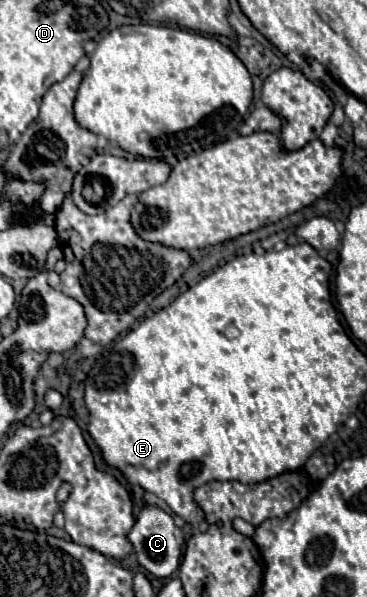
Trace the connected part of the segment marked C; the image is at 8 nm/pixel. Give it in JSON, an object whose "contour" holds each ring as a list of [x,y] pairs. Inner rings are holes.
{"contour":[[[144,506],[140,510],[132,530],[128,532],[128,540],[134,546],[138,564],[144,566],[156,578],[166,578],[178,568],[180,554],[182,554],[182,544],[184,544],[184,534],[174,524],[172,516],[168,512],[164,512],[162,508],[158,508],[158,506]]]}

